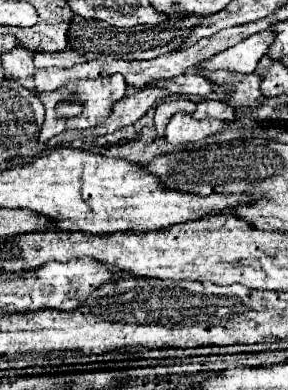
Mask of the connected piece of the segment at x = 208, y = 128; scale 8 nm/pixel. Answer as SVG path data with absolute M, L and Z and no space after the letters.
M176 113L168 127L166 127L166 141L172 145L182 145L182 143L196 143L202 141L206 137L212 137L216 133L220 133L224 127L222 121L216 119L204 119L204 121L196 121L190 115L180 115Z

